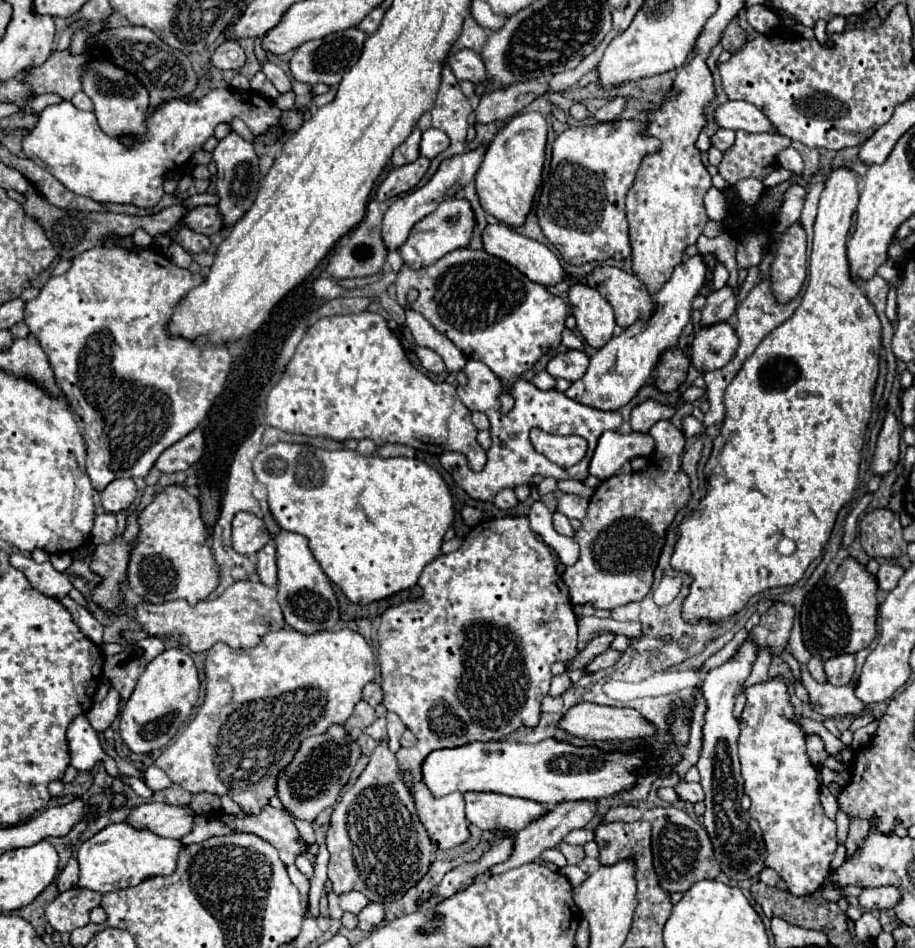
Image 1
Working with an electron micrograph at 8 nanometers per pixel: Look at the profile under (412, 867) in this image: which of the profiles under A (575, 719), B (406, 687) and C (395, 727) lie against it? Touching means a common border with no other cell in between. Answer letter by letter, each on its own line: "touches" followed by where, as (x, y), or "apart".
A: apart
B: touches (421, 822)
C: touches (389, 747)

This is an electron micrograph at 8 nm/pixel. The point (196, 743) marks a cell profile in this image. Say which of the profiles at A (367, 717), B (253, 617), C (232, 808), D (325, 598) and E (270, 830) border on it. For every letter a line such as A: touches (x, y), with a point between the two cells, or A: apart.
A: touches (353, 709)
B: touches (243, 647)
C: touches (235, 802)
D: touches (308, 633)
E: touches (259, 811)

